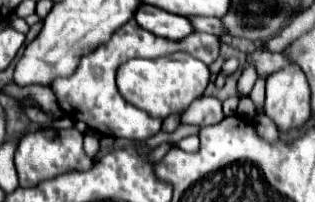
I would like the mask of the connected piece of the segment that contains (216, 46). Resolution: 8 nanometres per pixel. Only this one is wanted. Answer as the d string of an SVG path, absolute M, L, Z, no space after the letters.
M128 20L112 38L110 42L98 46L92 54L84 56L80 60L80 66L70 78L56 78L52 82L52 90L56 92L58 104L62 112L76 120L82 120L88 124L90 130L102 134L102 136L112 136L112 138L132 138L132 140L146 140L154 134L160 132L162 120L160 118L150 118L144 110L138 110L136 106L128 104L118 88L116 88L116 70L120 64L124 64L130 58L136 56L168 56L170 52L190 52L190 56L202 60L204 64L212 64L218 58L220 52L220 38L210 36L210 34L200 34L194 32L194 36L186 36L186 40L166 40L158 38L152 32L144 30L138 26L136 20Z

